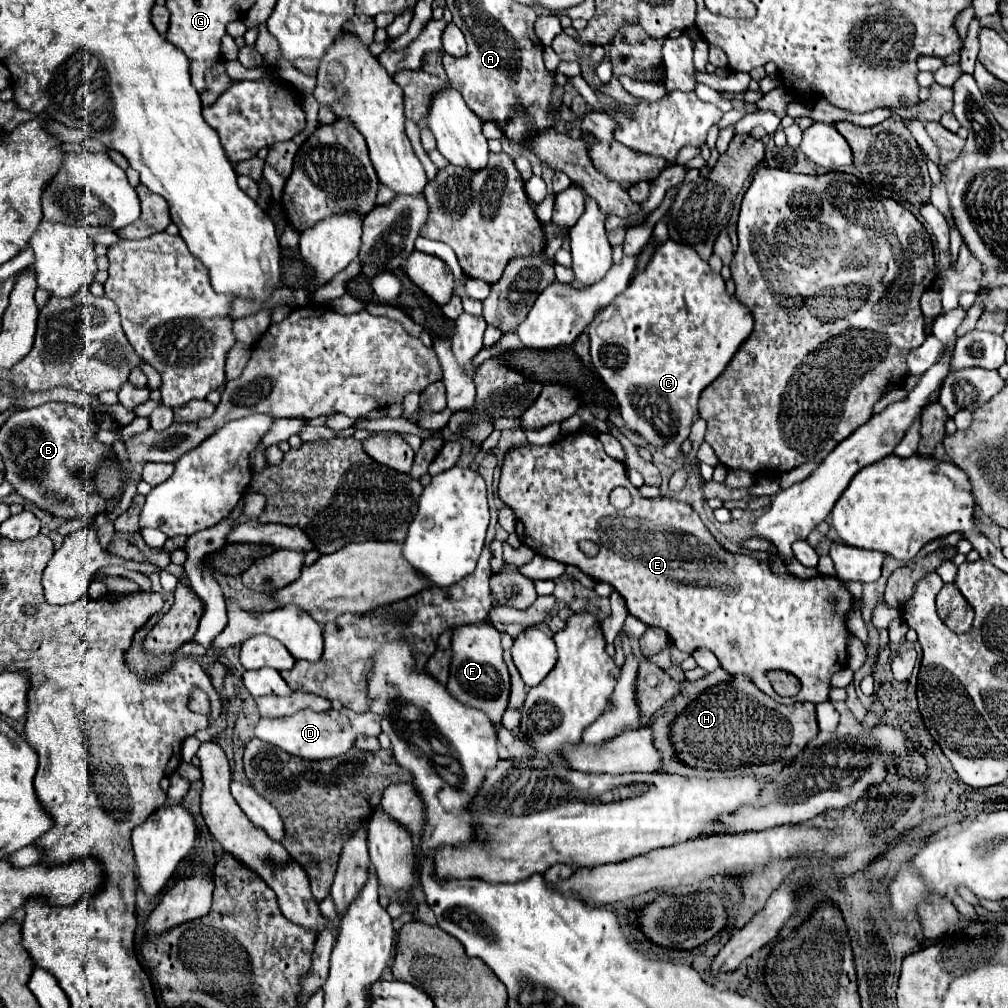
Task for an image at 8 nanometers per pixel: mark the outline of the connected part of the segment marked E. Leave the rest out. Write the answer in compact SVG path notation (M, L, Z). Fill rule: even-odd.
M586 431L568 433L558 443L544 447L528 443L510 447L502 461L498 497L514 511L516 535L526 547L564 565L576 565L596 581L610 583L624 597L630 615L650 627L664 629L680 651L692 653L698 647L710 649L730 675L740 671L748 673L756 687L778 703L828 701L832 675L846 667L846 613L852 607L852 595L836 577L778 577L772 573L768 561L722 549L688 503L668 495L654 499L642 497L628 481L624 463L608 457L600 439ZM578 485L582 497L588 497L588 507L582 507L582 499L578 499ZM614 487L626 487L632 493L634 501L628 509L618 511L610 505L608 495ZM580 539L594 541L600 547L598 555L586 557L578 549ZM770 669L782 669L796 675L802 683L798 697L784 699L774 693L764 675Z

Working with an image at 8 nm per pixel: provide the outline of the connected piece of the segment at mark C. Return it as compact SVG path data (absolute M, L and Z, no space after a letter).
M672 239L658 245L648 267L634 277L622 293L622 299L628 301L622 313L620 307L612 303L600 311L588 327L594 369L616 397L626 425L666 457L678 457L682 441L698 419L696 405L702 389L706 389L726 369L734 353L750 337L754 329L752 313L748 313L738 299L728 295L722 275L712 271L692 247Z

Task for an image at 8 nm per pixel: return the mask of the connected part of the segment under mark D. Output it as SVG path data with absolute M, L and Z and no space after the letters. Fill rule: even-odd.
M302 709L290 717L278 719L260 719L256 725L256 737L268 741L290 755L298 755L302 759L328 759L346 753L358 735L380 735L380 715L366 711L356 713L350 709L340 711L324 711L316 713L312 709Z

